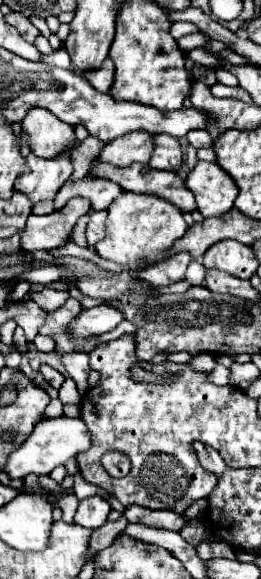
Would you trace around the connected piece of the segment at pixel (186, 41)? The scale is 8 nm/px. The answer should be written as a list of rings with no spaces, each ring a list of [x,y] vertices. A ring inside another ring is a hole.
[[[198,32],[180,38],[177,40],[177,44],[183,52],[188,52],[195,48],[204,47],[206,42],[209,40],[209,36]]]

